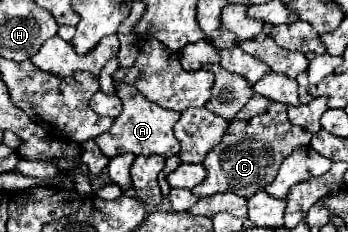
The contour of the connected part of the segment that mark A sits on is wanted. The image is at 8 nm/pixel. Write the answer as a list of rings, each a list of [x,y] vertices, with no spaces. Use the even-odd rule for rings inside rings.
[[[120,83],[116,89],[118,89],[116,95],[122,99],[122,113],[120,113],[120,117],[114,119],[114,125],[110,131],[106,131],[94,139],[96,145],[100,147],[100,151],[106,157],[134,153],[134,155],[160,155],[160,157],[168,159],[172,155],[178,155],[180,143],[176,141],[172,127],[178,121],[180,113],[162,109],[160,105],[154,105],[152,101],[142,97],[142,93],[138,93],[132,85]]]

